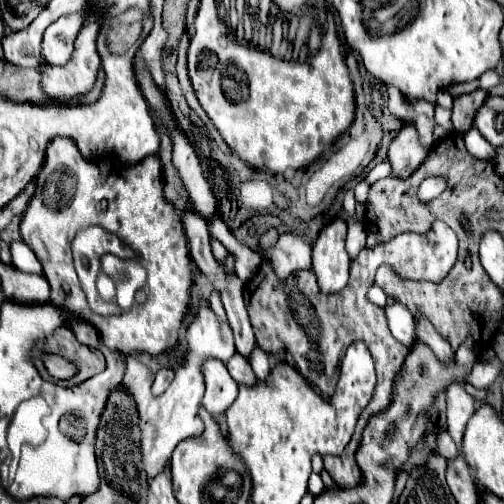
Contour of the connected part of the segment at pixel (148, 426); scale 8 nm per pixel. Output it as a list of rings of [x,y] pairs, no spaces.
[[[200,300],[200,308],[198,314],[194,316],[192,324],[186,330],[186,352],[184,352],[184,360],[180,364],[180,368],[176,370],[176,378],[170,384],[170,388],[162,394],[162,396],[152,396],[149,392],[151,387],[151,371],[134,360],[134,356],[126,354],[126,374],[124,374],[124,386],[130,390],[130,394],[134,396],[136,404],[138,404],[138,412],[140,412],[140,430],[142,430],[142,454],[144,454],[144,468],[148,472],[148,478],[156,476],[164,464],[170,460],[176,444],[188,436],[198,436],[204,428],[202,428],[202,420],[198,418],[198,408],[200,408],[200,400],[204,396],[204,374],[202,374],[202,366],[206,360],[216,358],[222,362],[228,362],[236,348],[234,348],[234,338],[232,338],[232,330],[226,322],[220,322],[218,316],[214,314],[212,306],[208,300]]]

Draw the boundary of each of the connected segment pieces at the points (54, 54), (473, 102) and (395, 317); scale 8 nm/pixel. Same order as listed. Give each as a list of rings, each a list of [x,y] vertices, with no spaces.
[[[84,12],[58,18],[52,26],[46,28],[42,40],[44,62],[50,66],[64,66],[70,62],[74,52],[74,38],[78,36],[84,22]]]
[[[474,90],[472,94],[462,94],[454,98],[454,108],[452,108],[452,124],[456,132],[466,132],[472,126],[476,110],[484,104],[488,98],[486,90]]]
[[[398,302],[392,306],[386,306],[386,318],[388,318],[392,336],[404,346],[410,346],[412,338],[416,338],[416,332],[412,328],[412,314],[408,312],[408,308]]]

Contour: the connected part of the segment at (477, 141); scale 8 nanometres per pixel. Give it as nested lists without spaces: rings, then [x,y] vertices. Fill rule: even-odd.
[[[470,128],[464,134],[464,142],[466,142],[466,150],[474,156],[474,158],[482,158],[482,160],[492,160],[494,158],[494,148],[492,144],[488,144],[480,132],[476,132],[476,128]]]

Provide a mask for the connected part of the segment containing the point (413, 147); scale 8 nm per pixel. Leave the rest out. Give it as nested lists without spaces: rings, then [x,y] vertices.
[[[406,124],[388,148],[388,162],[392,166],[392,176],[400,180],[408,178],[424,162],[426,156],[428,156],[428,150],[420,146],[416,126]]]

